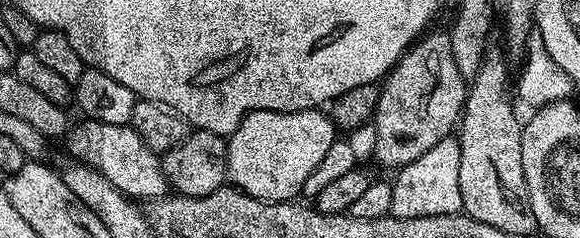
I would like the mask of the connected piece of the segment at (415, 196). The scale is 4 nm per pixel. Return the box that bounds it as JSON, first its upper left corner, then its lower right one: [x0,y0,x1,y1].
[392,136,463,217]

